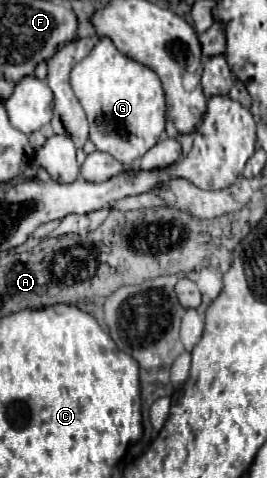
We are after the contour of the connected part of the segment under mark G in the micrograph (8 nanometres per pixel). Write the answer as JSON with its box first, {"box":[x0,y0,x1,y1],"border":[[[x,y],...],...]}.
{"box":[71,37,165,163],"border":[[[107,37],[73,67],[71,87],[87,113],[89,139],[121,163],[143,157],[165,131],[165,97],[157,73],[119,53]]]}

